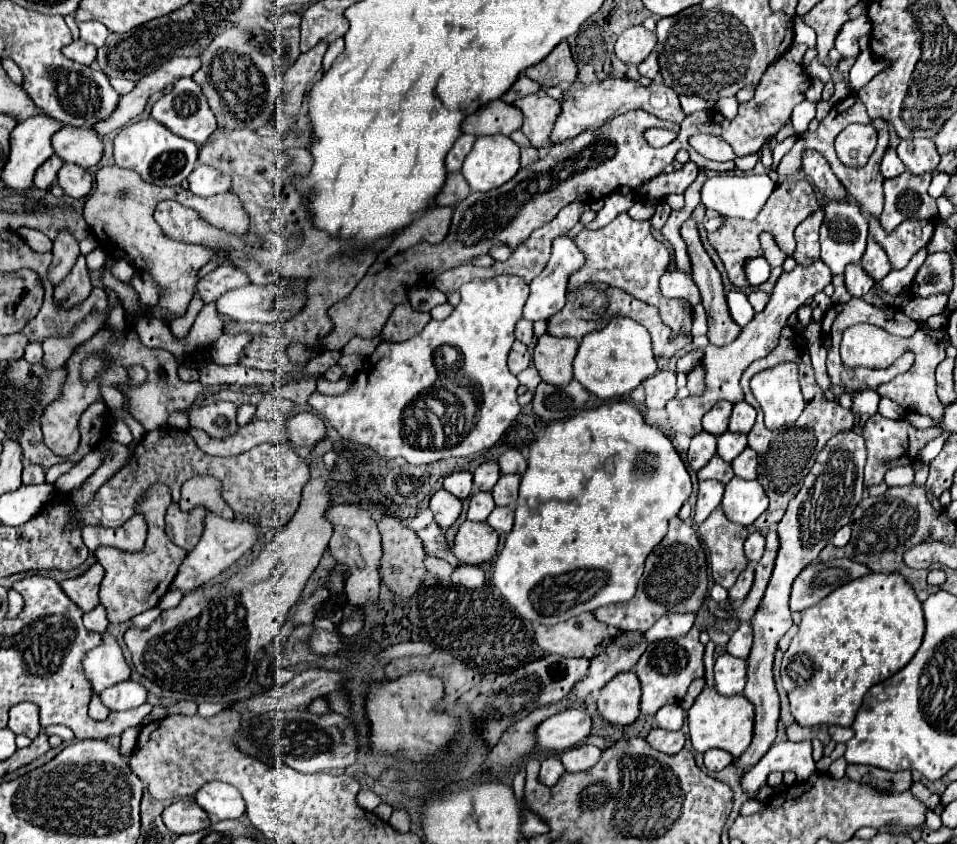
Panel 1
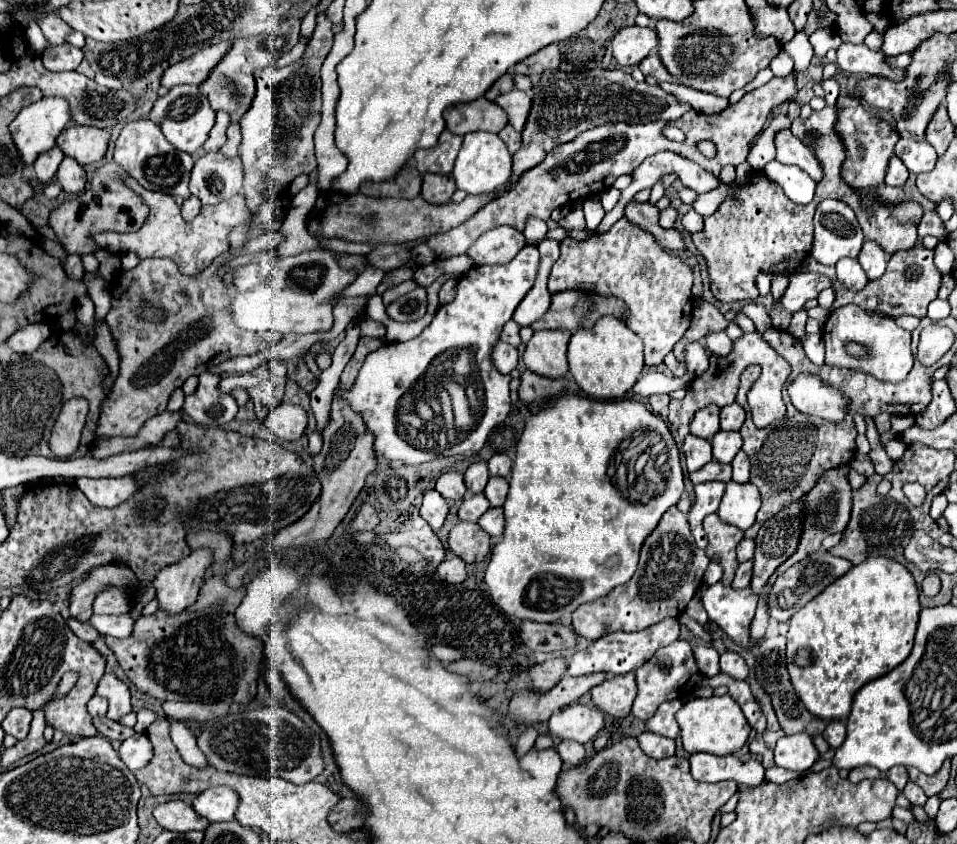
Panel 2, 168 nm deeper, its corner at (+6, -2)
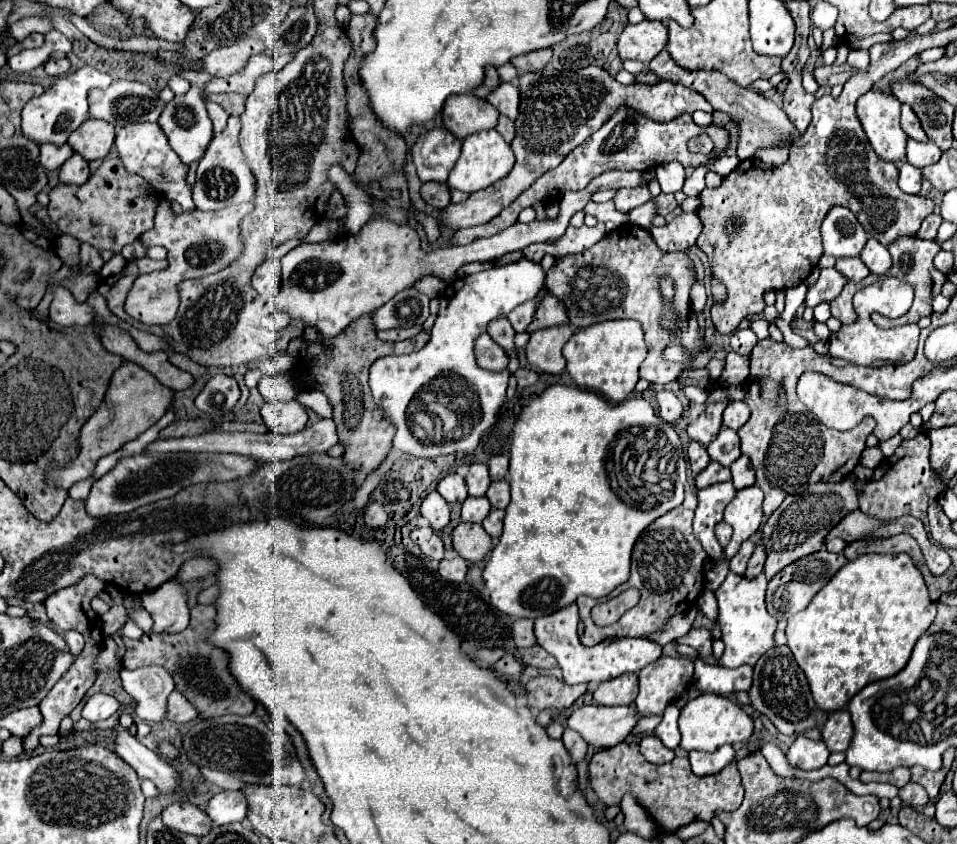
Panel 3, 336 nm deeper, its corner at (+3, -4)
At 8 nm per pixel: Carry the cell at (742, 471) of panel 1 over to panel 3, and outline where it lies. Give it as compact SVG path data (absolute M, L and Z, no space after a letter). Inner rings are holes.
M740 456L732 466L732 482L736 486L736 490L742 490L742 488L748 488L752 486L756 480L754 480L754 472L752 472L752 464L748 460L748 456Z

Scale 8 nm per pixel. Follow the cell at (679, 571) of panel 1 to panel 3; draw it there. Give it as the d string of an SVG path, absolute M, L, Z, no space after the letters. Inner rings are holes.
M678 506L666 512L664 516L660 516L658 520L654 520L640 534L640 540L636 540L634 544L630 578L618 588L614 588L612 594L606 597L594 600L590 596L580 596L580 600L576 600L580 608L580 618L584 622L584 634L580 636L580 642L584 646L594 646L606 638L620 638L620 636L636 638L636 636L652 634L660 630L672 614L684 612L690 606L694 606L698 594L704 590L704 560L708 558L708 554L704 552L700 540L696 540L696 536L692 534L692 518L694 518L692 510ZM626 588L638 588L642 592L640 602L632 610L628 610L616 624L606 628L596 626L590 618L592 606L599 604L603 599L618 596Z

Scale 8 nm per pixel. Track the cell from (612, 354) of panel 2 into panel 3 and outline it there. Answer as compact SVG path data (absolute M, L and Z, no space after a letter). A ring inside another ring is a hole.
M612 320L582 328L564 344L562 352L570 378L580 388L600 392L608 402L622 402L634 390L638 382L638 368L648 354L644 332L636 320Z

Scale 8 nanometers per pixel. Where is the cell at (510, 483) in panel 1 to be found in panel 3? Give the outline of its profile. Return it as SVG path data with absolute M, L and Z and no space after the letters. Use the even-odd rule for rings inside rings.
M508 480L492 482L488 492L486 492L486 498L490 500L492 508L506 508L508 502L510 502L510 484L508 484Z

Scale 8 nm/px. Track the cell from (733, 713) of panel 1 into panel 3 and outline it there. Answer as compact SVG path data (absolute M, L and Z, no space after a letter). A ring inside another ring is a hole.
M702 694L694 700L688 700L686 706L680 712L678 726L682 732L680 748L684 750L702 750L702 752L714 752L716 748L724 744L736 744L736 742L748 742L754 724L752 718L742 710L742 706L734 704L730 698L720 694Z

